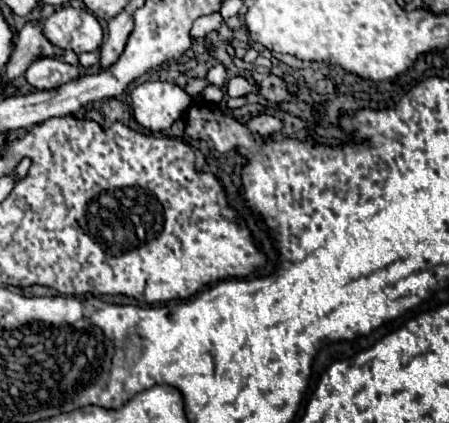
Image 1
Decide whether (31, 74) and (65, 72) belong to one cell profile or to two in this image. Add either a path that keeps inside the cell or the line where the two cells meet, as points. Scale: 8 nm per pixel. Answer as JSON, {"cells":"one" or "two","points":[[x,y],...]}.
{"cells":"one","points":[[50,63]]}

